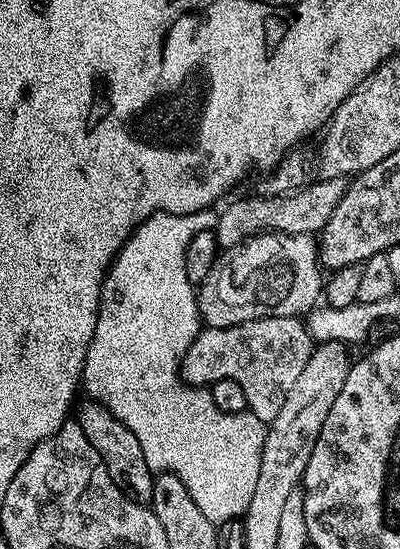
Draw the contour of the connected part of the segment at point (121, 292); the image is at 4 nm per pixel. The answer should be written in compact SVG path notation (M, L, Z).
M200 209L196 213L187 215L173 215L158 211L152 217L148 217L128 237L128 241L120 248L117 257L110 263L110 269L106 273L106 280L102 283L100 293L100 305L96 317L96 333L92 337L92 345L88 345L88 357L82 370L81 386L87 391L89 398L96 403L102 403L110 410L118 420L132 433L136 433L136 441L140 441L140 449L148 460L150 470L155 473L165 473L180 477L184 485L188 485L188 493L192 493L192 501L200 505L200 513L208 517L214 524L221 525L230 519L238 519L245 516L248 505L252 501L252 493L256 489L256 477L260 477L260 457L264 453L264 437L268 430L268 424L260 421L249 409L240 413L224 413L216 409L216 401L212 401L209 390L206 387L192 387L185 382L180 374L182 359L188 353L199 331L203 330L202 314L198 312L198 292L196 284L188 281L188 269L184 269L184 255L188 253L188 241L196 237L196 233L214 231L218 226L219 212L214 209Z

